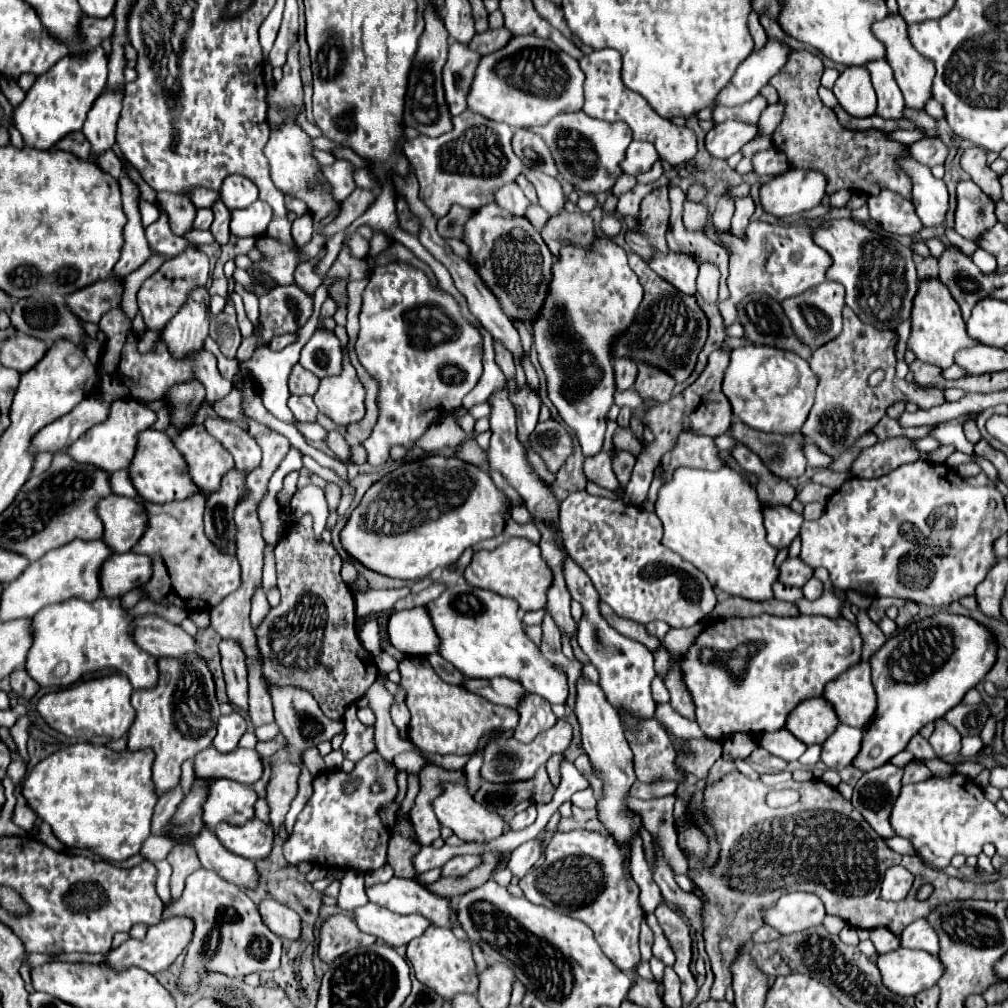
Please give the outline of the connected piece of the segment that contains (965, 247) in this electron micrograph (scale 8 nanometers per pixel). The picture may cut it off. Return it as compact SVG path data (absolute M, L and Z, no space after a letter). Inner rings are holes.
M947 228L945 230L945 236L947 236L947 240L953 244L953 246L957 246L961 252L965 252L965 254L973 254L973 250L977 248L973 242L967 242L967 240L963 240L963 238L959 238L959 234L955 234L955 230L953 228Z

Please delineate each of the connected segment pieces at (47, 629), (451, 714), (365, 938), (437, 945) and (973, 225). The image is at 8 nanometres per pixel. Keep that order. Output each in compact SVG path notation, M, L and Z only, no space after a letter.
M99 596L95 602L73 598L61 604L51 604L35 614L35 618L31 618L31 638L33 646L27 654L25 668L39 686L69 686L77 682L83 674L103 668L115 668L117 672L125 674L131 680L133 688L151 688L157 682L157 660L131 640L131 618L127 618L125 610L119 604L119 598Z
M405 658L399 664L401 686L405 690L405 704L411 712L409 740L427 752L437 754L471 754L479 746L479 740L495 730L513 730L519 714L509 706L495 706L483 696L471 694L461 686L443 682L425 658Z
M331 916L321 926L321 942L319 942L319 958L327 964L341 956L343 952L353 948L353 942L359 946L371 946L377 938L371 934L363 934L351 916Z
M429 926L421 938L415 938L407 944L407 960L415 972L415 978L437 992L443 1000L453 1000L457 994L477 994L479 976L477 964L473 960L471 940L459 940L451 930Z
M973 180L957 184L957 210L955 210L955 230L969 240L975 240L981 232L991 228L995 220L995 204L979 190Z

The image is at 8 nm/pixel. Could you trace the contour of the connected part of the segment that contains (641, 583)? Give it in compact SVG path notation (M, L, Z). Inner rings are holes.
M583 490L569 494L561 502L561 530L569 554L589 574L601 600L623 618L635 620L639 624L663 620L671 628L689 628L707 618L707 614L717 604L713 586L707 576L695 566L691 566L691 562L685 562L683 558L679 558L679 554L663 546L663 526L659 518L651 512L643 512L641 508L625 504L623 500L597 498Z

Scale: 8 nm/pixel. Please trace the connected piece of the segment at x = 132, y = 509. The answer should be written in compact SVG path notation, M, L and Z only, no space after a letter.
M111 494L97 502L95 512L105 526L103 542L113 552L129 552L147 528L145 508L131 498Z

